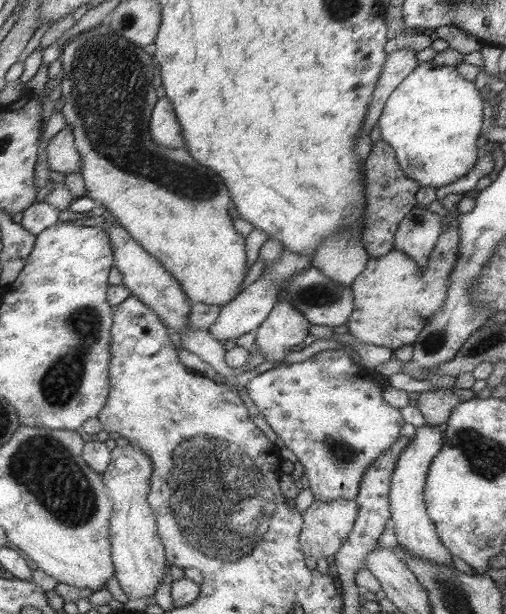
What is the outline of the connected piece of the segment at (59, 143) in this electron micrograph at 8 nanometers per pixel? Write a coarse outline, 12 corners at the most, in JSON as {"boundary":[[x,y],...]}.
{"boundary":[[69,125],[50,140],[47,154],[55,176],[83,168]]}

